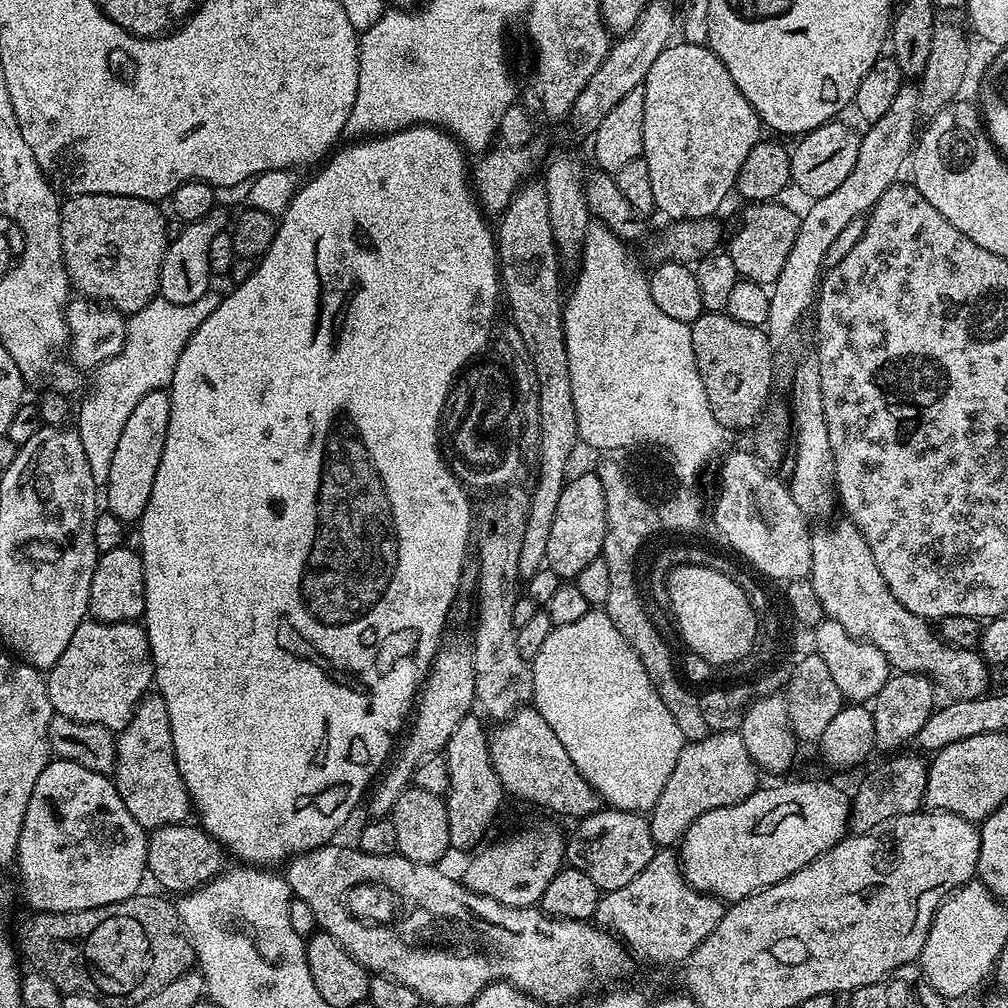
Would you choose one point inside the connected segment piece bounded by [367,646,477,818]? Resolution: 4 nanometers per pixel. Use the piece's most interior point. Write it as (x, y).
(448, 693)

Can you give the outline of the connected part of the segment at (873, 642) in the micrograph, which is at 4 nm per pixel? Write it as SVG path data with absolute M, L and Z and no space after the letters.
M840 518L837 524L827 524L812 532L810 570L806 573L814 586L814 594L818 594L818 602L822 602L825 617L838 622L846 634L864 640L870 646L878 646L896 672L917 672L927 676L957 700L985 695L989 691L990 668L979 651L950 646L940 639L929 621L918 614L910 614L910 610L894 598L878 570L878 562L874 562L874 554L870 554L870 546L866 546L866 538L851 520Z

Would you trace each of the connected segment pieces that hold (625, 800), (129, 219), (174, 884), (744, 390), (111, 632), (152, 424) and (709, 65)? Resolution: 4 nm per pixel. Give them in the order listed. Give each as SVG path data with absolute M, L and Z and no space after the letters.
M590 610L582 618L578 618L578 622L570 622L570 626L553 627L550 638L546 638L542 650L538 650L538 654L531 660L530 665L533 676L531 703L542 714L542 718L546 718L550 730L554 730L554 734L558 734L558 742L562 742L562 746L566 746L566 754L570 754L570 762L574 762L574 766L578 766L582 778L586 778L586 782L590 782L592 789L598 793L601 801L607 807L620 808L624 812L651 813L652 807L658 802L658 794L662 794L662 786L666 786L666 778L670 778L686 741L682 730L678 730L674 718L670 715L670 710L666 710L662 698L658 698L658 690L654 690L654 682L650 682L650 674L646 674L646 666L642 666L638 654L634 654L634 650L626 642L626 638L622 638L622 634L618 634L618 626L614 626L614 622L610 622L607 612Z
M86 194L68 196L60 205L62 254L68 278L81 297L95 300L121 314L142 310L157 299L160 267L168 249L168 220L150 200L133 196Z
M195 823L167 824L148 832L147 875L151 879L153 876L165 888L165 890L163 889L165 893L195 892L197 888L225 871L224 859L226 859L226 853L220 843Z
M704 311L690 327L698 374L702 374L706 402L710 402L714 418L729 430L755 429L770 403L768 395L772 392L774 349L767 331L763 327L746 326L746 322L730 318L727 312Z
M85 618L78 626L78 630L74 630L74 638L70 638L66 650L62 650L62 658L58 658L58 662L54 662L54 666L47 669L46 679L55 715L74 718L87 724L106 726L118 734L130 722L138 702L148 695L154 684L148 634L136 622L103 624L101 620Z
M167 391L151 392L134 406L134 414L126 418L126 426L118 438L118 450L114 450L114 458L110 461L110 478L106 485L108 491L107 511L125 522L139 522L146 510L146 502L150 502L150 490L154 490L154 474L158 474L158 462L162 462L162 450L166 446L166 430L170 426L170 395Z
M669 44L666 50L662 50L662 54L658 54L654 66L650 66L650 74L646 74L642 87L646 102L646 114L642 114L642 158L650 169L656 212L669 216L667 219L672 222L715 217L715 212L723 206L724 199L733 195L738 170L742 170L746 154L750 154L750 150L754 150L754 146L762 139L759 116L750 106L750 102L746 102L742 90L734 86L730 70L722 66L711 48L702 44Z

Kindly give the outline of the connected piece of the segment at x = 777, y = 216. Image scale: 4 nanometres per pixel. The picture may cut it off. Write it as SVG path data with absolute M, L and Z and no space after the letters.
M752 202L745 207L748 209L740 220L740 229L726 245L728 257L734 261L734 270L738 270L740 279L771 286L778 274L782 274L782 266L786 266L786 258L790 258L790 250L794 247L794 238L798 238L801 213L780 203Z

